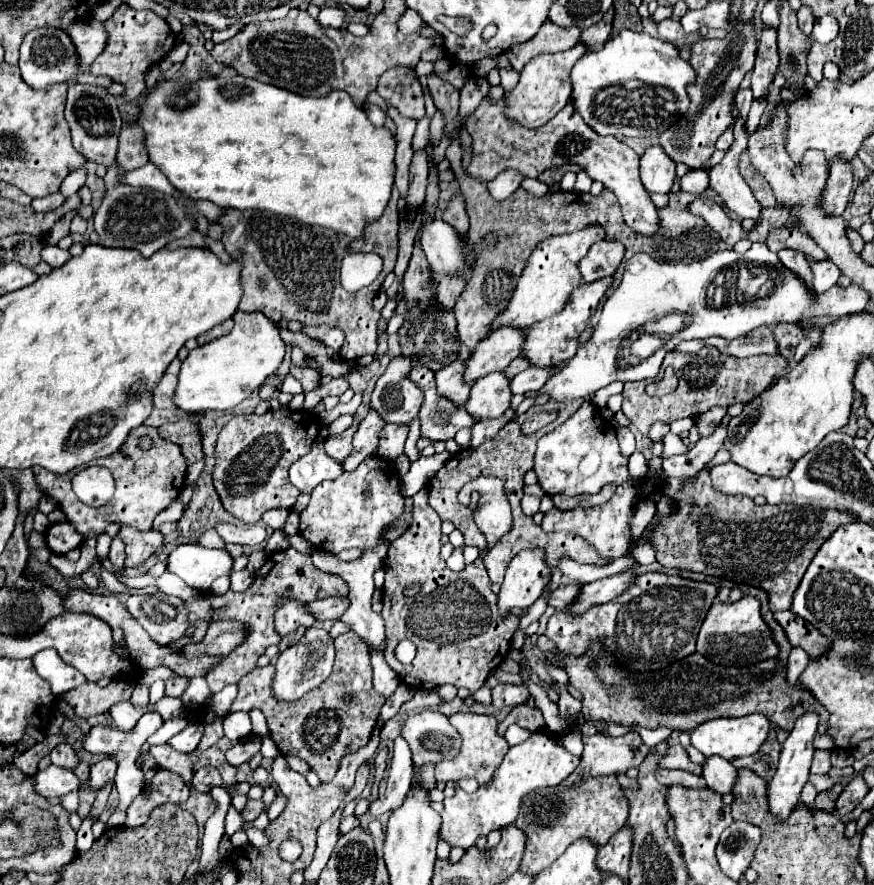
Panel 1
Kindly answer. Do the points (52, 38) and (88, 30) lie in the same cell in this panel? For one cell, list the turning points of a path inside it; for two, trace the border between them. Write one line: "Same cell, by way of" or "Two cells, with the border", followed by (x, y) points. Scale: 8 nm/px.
Two cells, with the border (66, 30), (66, 33), (70, 35), (72, 41), (75, 43), (79, 55), (79, 60), (82, 66), (82, 71)

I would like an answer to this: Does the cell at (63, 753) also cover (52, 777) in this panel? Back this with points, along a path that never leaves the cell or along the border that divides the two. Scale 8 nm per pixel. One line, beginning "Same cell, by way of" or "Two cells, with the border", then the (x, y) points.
Two cells, with the border (49, 763), (57, 765), (58, 767), (65, 767), (74, 770)

